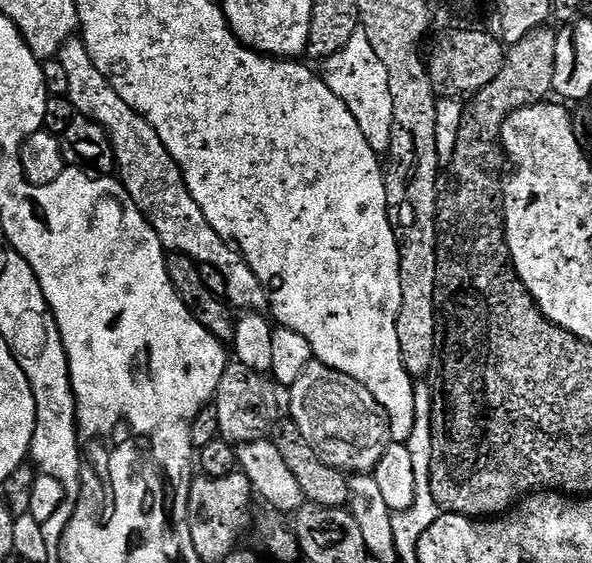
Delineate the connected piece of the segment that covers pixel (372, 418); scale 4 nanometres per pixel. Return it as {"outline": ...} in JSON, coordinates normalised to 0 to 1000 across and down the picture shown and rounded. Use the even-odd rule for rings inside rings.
{"outline":[[[525,638],[486,698],[488,746],[500,751],[507,773],[520,780],[549,826],[584,844],[623,842],[630,835],[645,805],[655,755],[620,691],[593,680],[588,666]]]}

